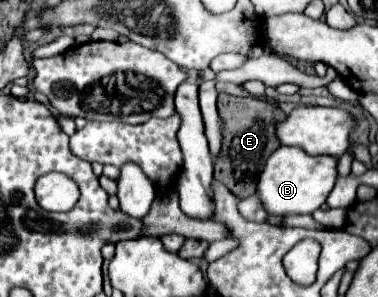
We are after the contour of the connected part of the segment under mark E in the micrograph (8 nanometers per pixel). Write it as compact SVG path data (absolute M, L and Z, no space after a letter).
M220 94L218 112L222 120L222 152L214 164L214 178L222 180L238 200L252 196L256 192L258 176L268 160L268 156L280 148L276 138L276 124L286 118L286 114L268 102L258 102L252 98L234 98L230 94Z

